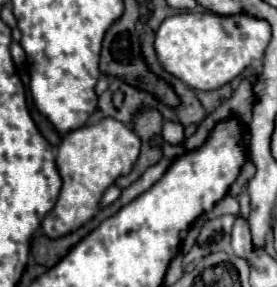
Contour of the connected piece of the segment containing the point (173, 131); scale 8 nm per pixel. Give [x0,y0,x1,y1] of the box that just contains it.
[162,121,184,143]

